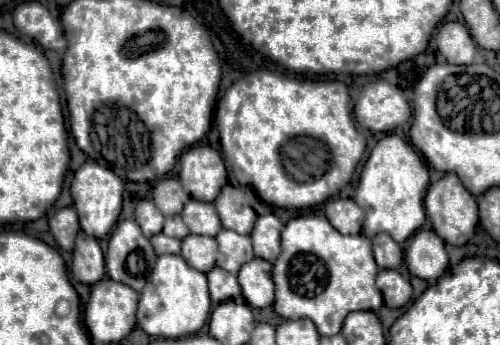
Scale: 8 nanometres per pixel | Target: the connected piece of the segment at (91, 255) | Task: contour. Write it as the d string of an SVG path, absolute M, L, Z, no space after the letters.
M79 232L77 240L75 240L71 274L77 282L89 284L89 286L97 284L105 276L101 246L93 236L87 236L85 232Z

